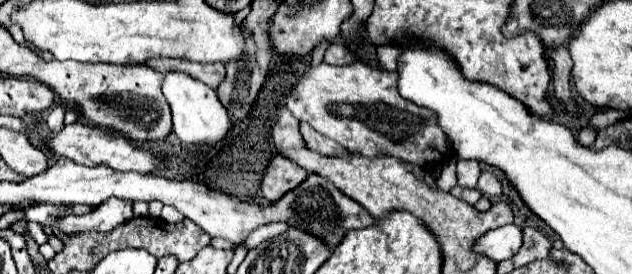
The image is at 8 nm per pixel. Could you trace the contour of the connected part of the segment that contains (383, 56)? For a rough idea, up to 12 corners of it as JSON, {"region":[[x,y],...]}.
{"region":[[377,46],[377,58],[385,70],[399,66],[401,48]]}

